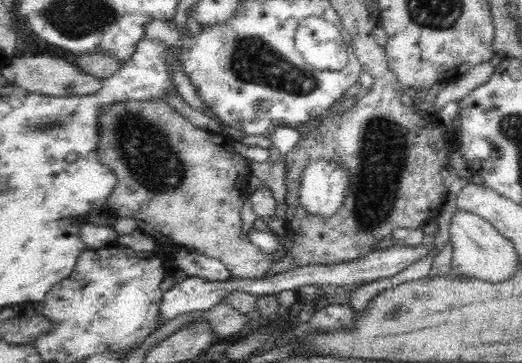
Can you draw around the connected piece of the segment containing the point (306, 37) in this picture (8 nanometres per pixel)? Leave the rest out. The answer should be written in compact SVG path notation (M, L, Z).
M309 17L295 31L296 50L317 70L341 70L348 64L348 46L339 30L323 18Z

